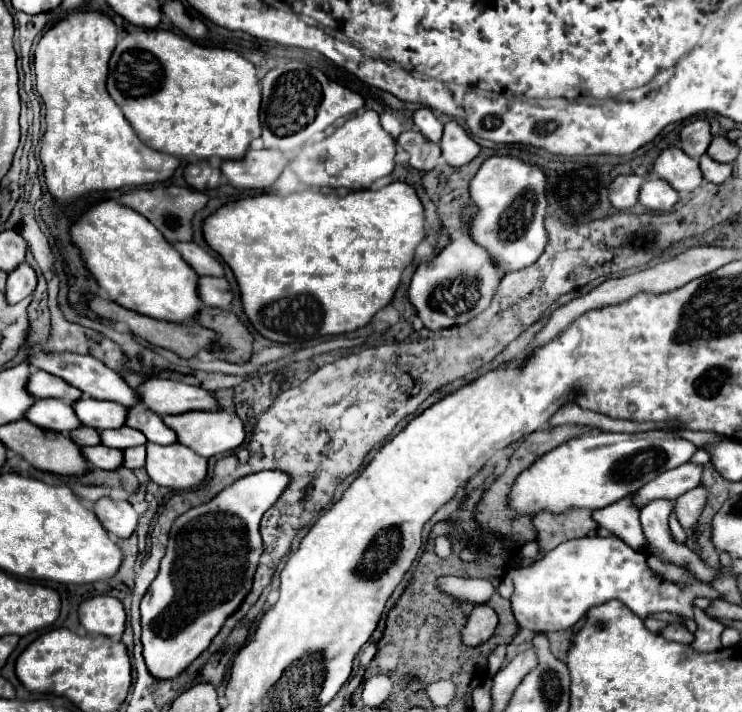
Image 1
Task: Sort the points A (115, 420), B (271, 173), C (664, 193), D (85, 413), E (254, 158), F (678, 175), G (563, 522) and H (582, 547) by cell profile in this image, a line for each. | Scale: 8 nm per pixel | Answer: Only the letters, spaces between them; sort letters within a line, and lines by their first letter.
A D
B E
C
F
G
H

